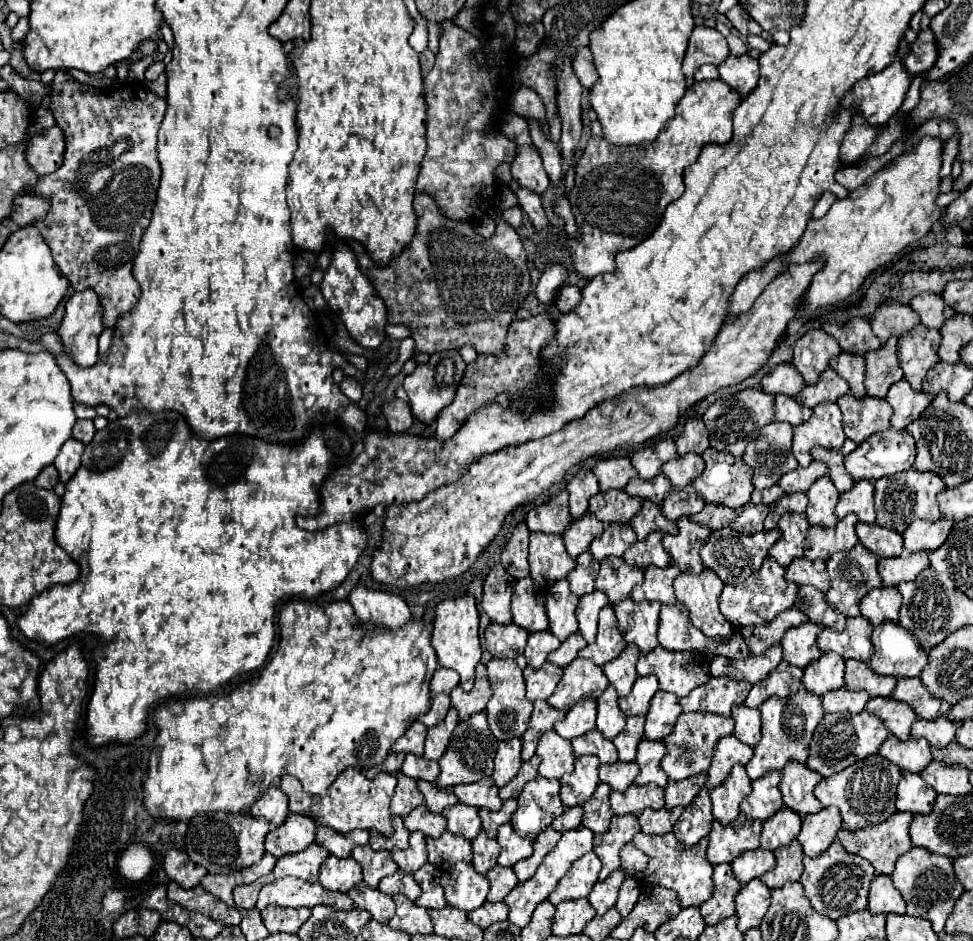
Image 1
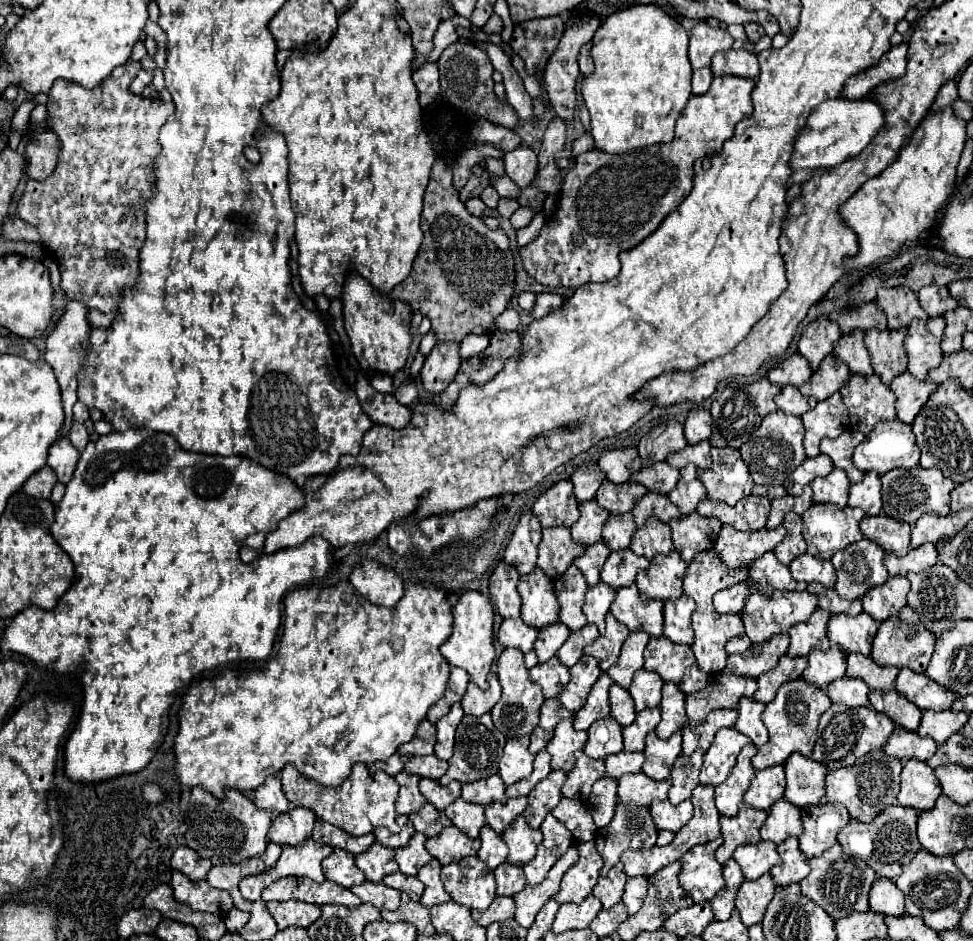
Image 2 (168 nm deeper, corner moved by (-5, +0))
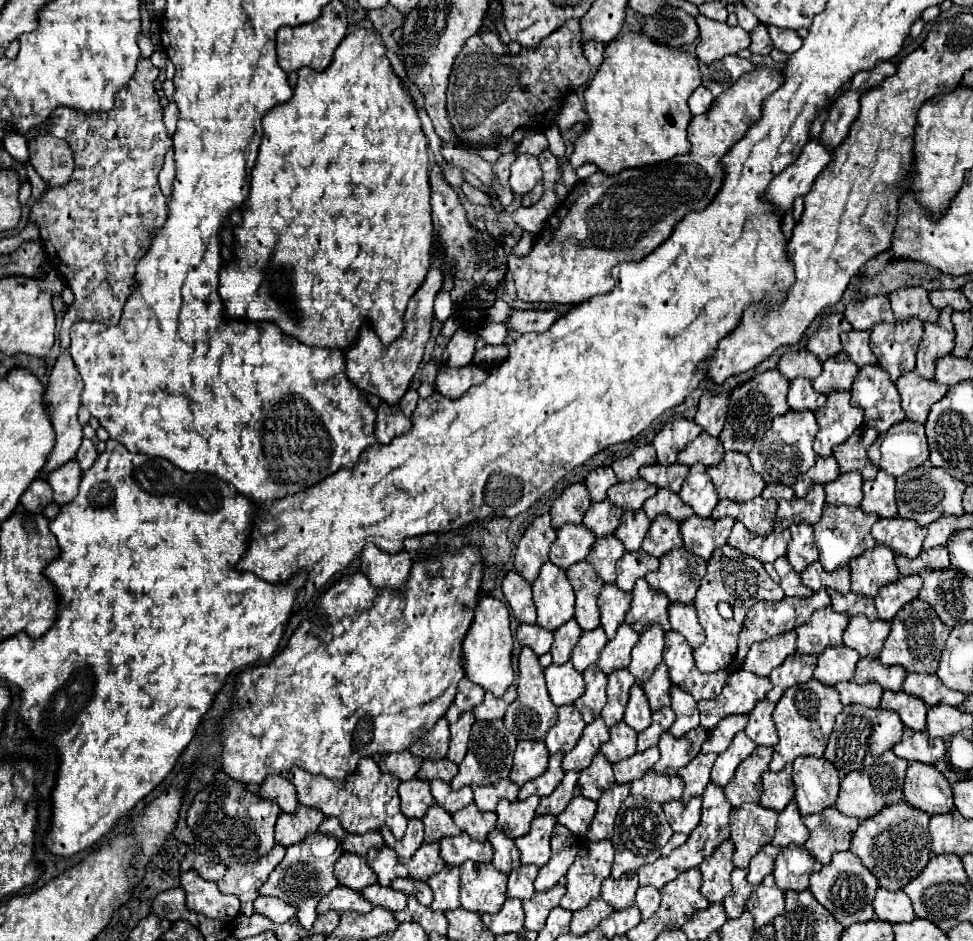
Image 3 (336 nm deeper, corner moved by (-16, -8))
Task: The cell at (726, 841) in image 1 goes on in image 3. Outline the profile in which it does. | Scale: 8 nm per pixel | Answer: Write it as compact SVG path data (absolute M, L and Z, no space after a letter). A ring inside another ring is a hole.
M744 804L732 810L730 814L730 830L732 842L736 846L734 852L734 866L748 868L752 856L758 850L772 842L776 830L778 812L768 810L760 804Z

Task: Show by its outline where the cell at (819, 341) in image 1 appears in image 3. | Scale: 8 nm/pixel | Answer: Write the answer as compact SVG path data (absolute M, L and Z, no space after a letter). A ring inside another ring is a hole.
M828 314L822 318L820 328L808 338L806 348L824 362L842 350L840 334L848 330L852 330L852 326L846 322L844 314Z

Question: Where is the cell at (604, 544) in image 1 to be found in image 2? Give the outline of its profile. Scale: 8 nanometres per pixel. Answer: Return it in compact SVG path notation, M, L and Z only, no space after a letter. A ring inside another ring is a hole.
M617 514L609 516L605 530L603 530L603 542L609 550L625 550L631 546L631 538L637 532L637 524L633 522L631 514Z

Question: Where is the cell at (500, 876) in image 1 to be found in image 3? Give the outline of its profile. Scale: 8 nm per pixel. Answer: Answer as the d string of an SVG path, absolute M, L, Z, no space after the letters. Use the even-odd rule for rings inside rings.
M520 866L508 876L508 898L528 900L534 894L534 880L538 874L538 866Z

